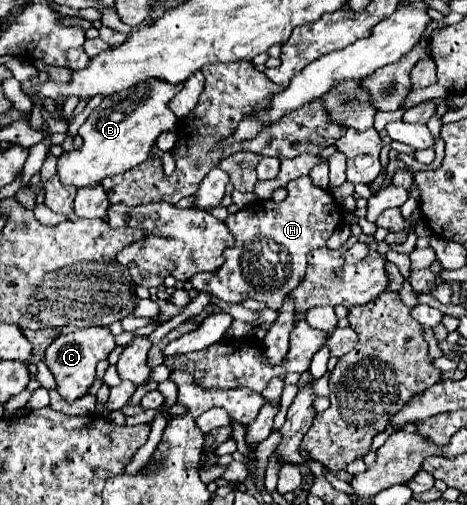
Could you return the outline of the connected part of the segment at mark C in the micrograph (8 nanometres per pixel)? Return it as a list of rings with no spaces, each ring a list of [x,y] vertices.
[[[103,326],[83,328],[83,330],[77,330],[73,334],[65,334],[65,336],[59,336],[57,340],[53,340],[53,344],[45,352],[45,364],[57,382],[57,392],[67,402],[73,402],[73,400],[85,396],[95,380],[97,362],[107,358],[113,348],[115,348],[113,334],[109,332],[109,328],[103,328]]]

